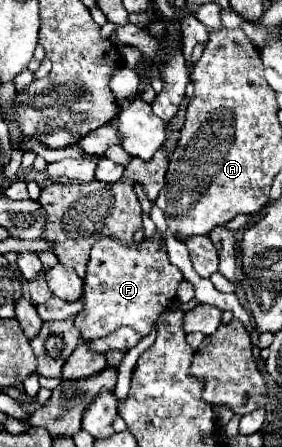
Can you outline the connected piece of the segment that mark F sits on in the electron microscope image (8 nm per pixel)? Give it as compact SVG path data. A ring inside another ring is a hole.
M160 230L154 232L152 240L144 240L140 244L122 244L116 238L100 238L90 250L83 279L84 308L76 316L76 326L80 328L82 338L104 338L120 326L130 326L140 336L148 336L158 316L176 300L176 290L182 280L182 272L168 260Z

